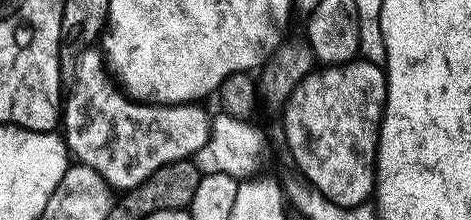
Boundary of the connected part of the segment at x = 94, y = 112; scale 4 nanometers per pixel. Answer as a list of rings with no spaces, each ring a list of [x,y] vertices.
[[[97,45],[88,47],[82,55],[76,56],[73,88],[70,91],[68,88],[67,98],[63,103],[63,138],[68,154],[80,166],[95,169],[109,182],[110,187],[118,192],[128,193],[163,165],[196,156],[197,151],[203,149],[203,145],[209,140],[211,115],[193,101],[162,105],[157,101],[136,103],[135,100],[128,99],[133,97],[126,94],[116,82],[105,83],[105,59],[99,48]]]

